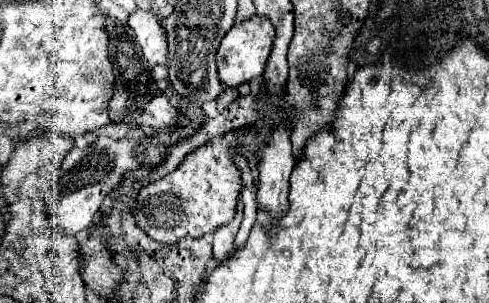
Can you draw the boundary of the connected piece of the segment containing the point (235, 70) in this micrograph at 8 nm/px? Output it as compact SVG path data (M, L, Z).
M253 16L251 20L243 22L243 24L235 24L225 38L221 40L221 46L217 50L217 68L219 68L219 80L225 86L231 88L239 88L245 82L251 82L253 78L261 76L273 46L273 38L275 38L275 28L269 20L263 20L259 16Z

